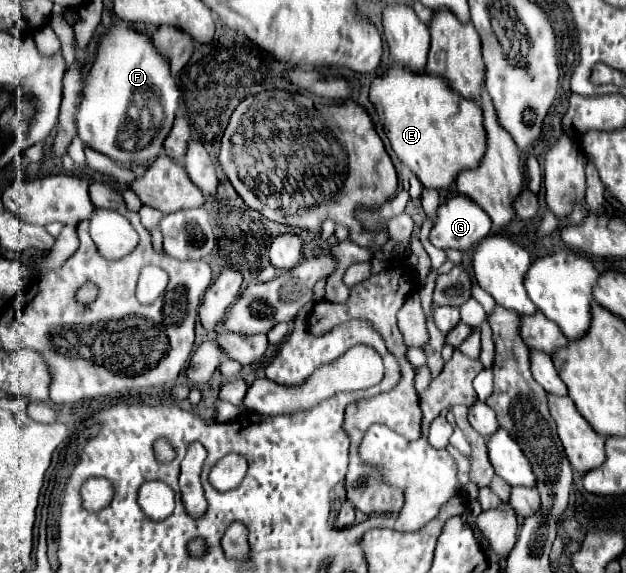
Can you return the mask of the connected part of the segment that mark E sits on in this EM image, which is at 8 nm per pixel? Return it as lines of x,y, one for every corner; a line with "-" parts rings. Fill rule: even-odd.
389,66
371,82
369,100
379,114
393,152
425,188
449,188
461,170
479,164
485,152
483,112
475,100
453,94
445,78

